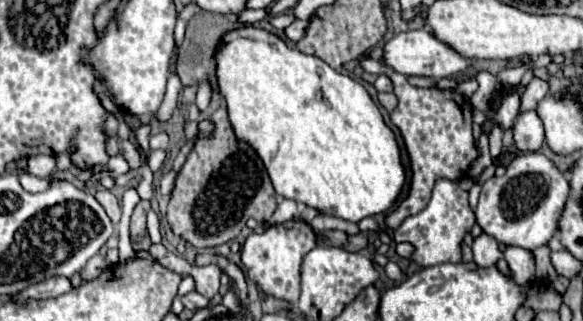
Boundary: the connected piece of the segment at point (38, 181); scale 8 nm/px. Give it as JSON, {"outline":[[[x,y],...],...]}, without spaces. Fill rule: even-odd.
{"outline":[[[24,173],[24,175],[20,175],[20,185],[22,185],[26,191],[30,191],[30,193],[38,193],[38,191],[48,189],[48,179],[42,179],[42,177]]]}

